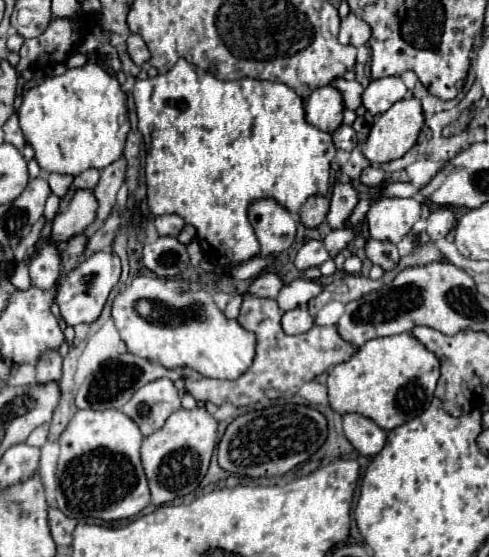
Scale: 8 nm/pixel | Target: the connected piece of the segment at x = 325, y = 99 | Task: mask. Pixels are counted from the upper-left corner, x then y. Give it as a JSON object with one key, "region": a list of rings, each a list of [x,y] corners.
{"region":[[[335,87],[315,89],[305,99],[305,113],[309,123],[333,133],[343,123],[343,97]]]}

